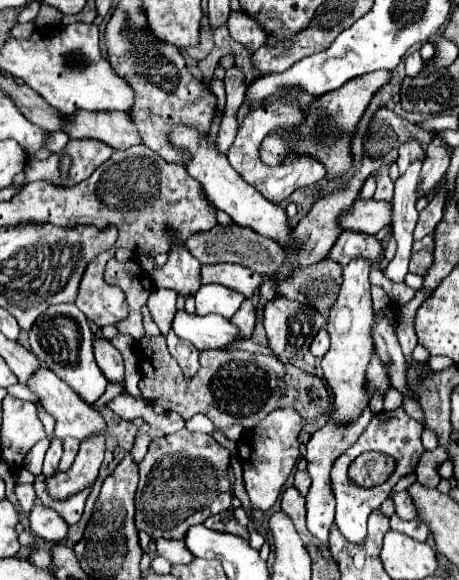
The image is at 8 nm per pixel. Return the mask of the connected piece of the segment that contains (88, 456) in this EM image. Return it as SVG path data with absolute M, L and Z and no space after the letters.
M93 437L81 443L81 449L69 471L57 473L53 479L47 479L47 491L53 499L63 501L85 487L91 487L99 475L99 465L103 461L105 439Z

